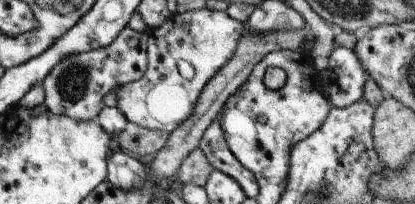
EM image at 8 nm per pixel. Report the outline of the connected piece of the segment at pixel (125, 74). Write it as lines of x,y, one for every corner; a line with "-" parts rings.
127,25
111,44
84,53
69,55
58,62
42,82
44,103
56,115
67,115
75,120
95,119
103,110
103,96
116,86
138,81
147,70
148,52
146,33

